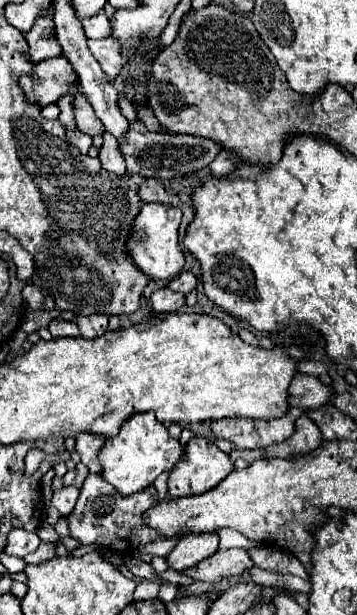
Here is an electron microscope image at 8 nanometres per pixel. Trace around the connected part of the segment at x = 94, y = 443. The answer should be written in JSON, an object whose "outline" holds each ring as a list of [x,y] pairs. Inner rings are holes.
{"outline":[[[88,432],[76,436],[76,452],[82,456],[82,462],[90,468],[90,472],[100,474],[102,466],[98,460],[98,452],[104,446],[104,436],[88,436]]]}

